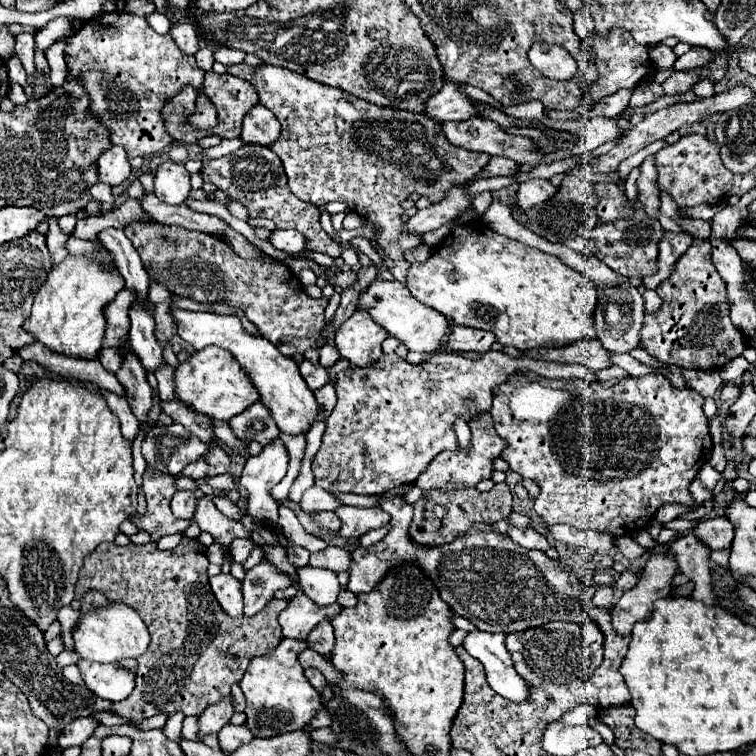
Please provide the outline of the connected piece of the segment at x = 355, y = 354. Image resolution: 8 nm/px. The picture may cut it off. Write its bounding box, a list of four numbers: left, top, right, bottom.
[335,310,387,366]

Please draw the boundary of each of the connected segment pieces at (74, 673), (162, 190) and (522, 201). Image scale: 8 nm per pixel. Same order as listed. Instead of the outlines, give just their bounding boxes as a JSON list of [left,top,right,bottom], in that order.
[[62,665,84,684],[155,162,191,204],[517,178,557,210]]

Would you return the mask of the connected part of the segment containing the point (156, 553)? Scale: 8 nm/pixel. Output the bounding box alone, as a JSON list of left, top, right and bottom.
[79,538,291,720]

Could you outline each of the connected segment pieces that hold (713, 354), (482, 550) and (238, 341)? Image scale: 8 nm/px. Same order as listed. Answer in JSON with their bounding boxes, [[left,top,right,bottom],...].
[[641,238,747,370],[349,498,587,632],[171,308,319,434]]

